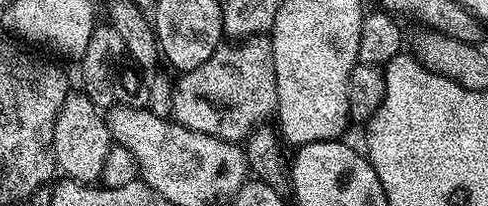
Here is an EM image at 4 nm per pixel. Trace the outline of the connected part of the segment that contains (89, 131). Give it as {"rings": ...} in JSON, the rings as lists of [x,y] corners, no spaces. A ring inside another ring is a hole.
{"rings":[[[85,92],[70,93],[56,116],[54,161],[57,169],[61,173],[63,170],[66,173],[63,175],[75,182],[97,183],[103,177],[111,145],[110,129],[106,127],[103,111],[92,104],[92,100]]]}

